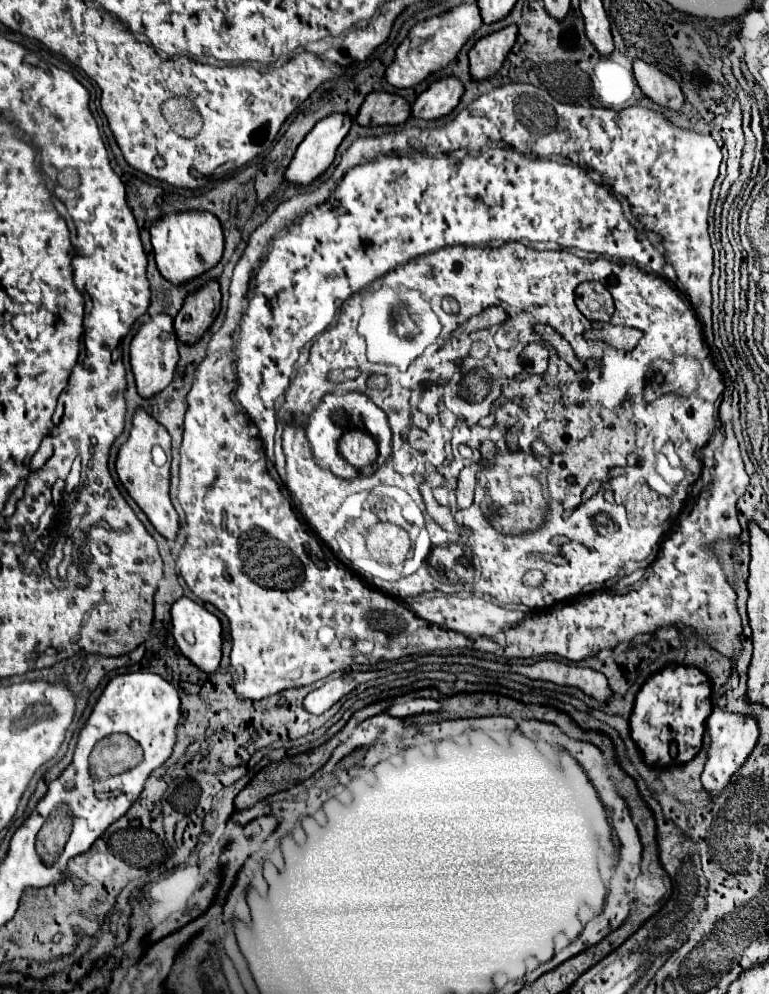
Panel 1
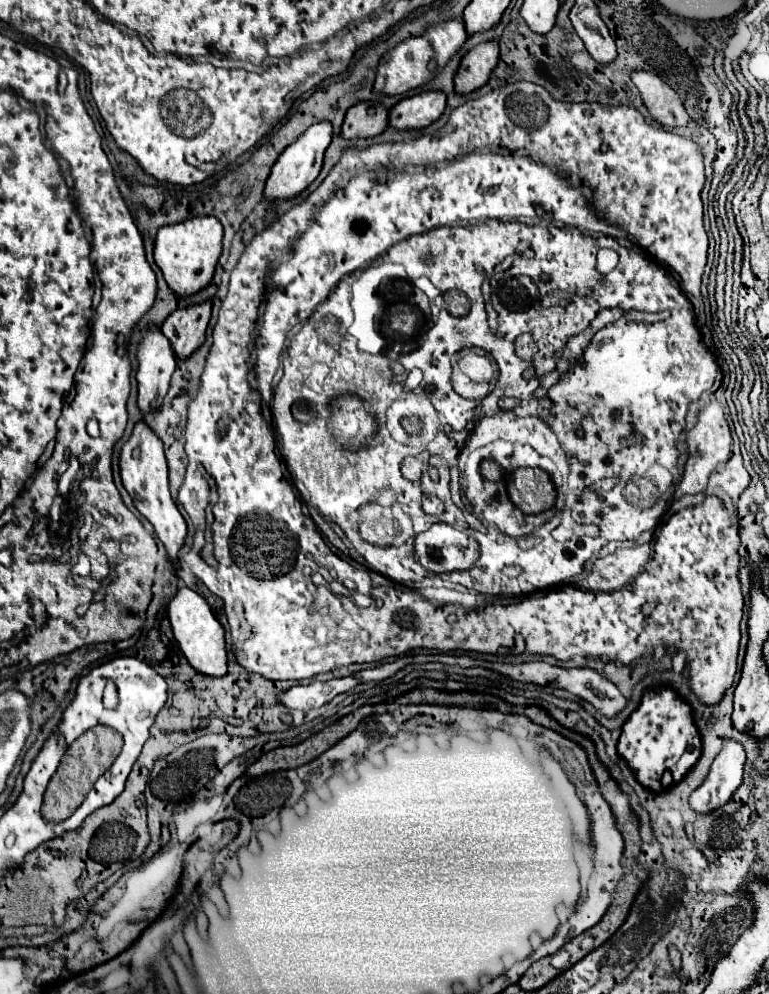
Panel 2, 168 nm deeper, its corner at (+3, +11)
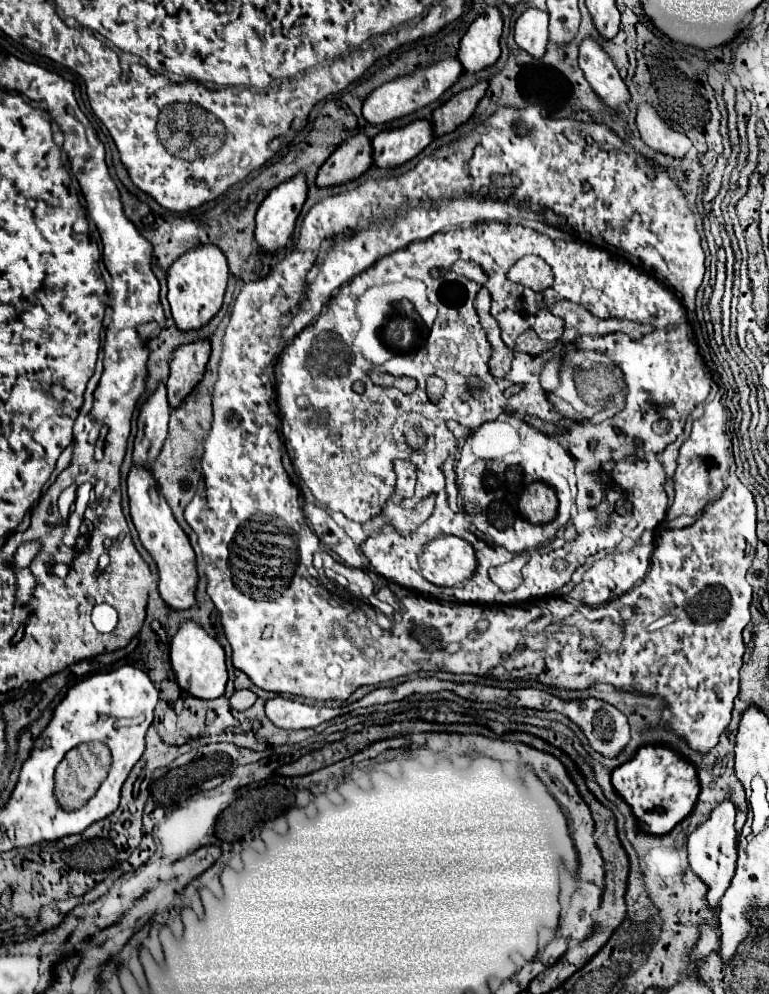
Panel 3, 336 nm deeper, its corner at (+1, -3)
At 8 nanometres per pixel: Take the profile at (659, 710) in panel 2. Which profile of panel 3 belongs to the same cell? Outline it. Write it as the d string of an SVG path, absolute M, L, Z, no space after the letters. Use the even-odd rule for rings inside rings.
M643 745L635 751L633 759L613 769L611 775L615 791L633 807L639 825L653 835L669 833L679 821L683 821L699 795L697 769L681 753L673 751L669 745ZM655 807L663 807L663 813L657 813Z

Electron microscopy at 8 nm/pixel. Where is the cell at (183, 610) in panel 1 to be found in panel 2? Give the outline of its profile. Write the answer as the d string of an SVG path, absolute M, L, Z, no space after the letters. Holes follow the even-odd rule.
M181 587L179 593L175 595L175 599L169 603L169 621L173 627L175 641L179 643L179 649L183 651L189 665L197 673L209 675L209 677L223 677L227 673L225 629L215 619L215 615L211 613L211 607L199 593L195 593L187 587Z

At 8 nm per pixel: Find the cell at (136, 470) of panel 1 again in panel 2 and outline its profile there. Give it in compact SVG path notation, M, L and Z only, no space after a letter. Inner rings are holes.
M137 423L135 425L129 441L121 449L119 467L121 467L123 487L131 495L137 511L153 525L159 541L165 545L165 551L169 555L169 561L173 563L173 567L177 567L177 563L179 563L177 553L179 553L179 549L185 543L187 523L185 523L183 515L179 513L179 509L173 503L171 493L169 493L167 459L165 459L165 453L163 453L163 443L159 441L159 437L155 437L155 433L151 433L147 429L147 423Z

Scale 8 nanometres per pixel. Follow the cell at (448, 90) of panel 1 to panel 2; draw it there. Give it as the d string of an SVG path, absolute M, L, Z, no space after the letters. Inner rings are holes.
M425 91L405 97L389 111L389 127L397 131L423 129L443 115L445 99L447 97L441 91Z

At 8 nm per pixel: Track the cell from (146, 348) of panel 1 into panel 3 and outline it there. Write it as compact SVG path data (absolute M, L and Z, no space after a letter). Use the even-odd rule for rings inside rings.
M165 381L157 385L157 391L141 405L139 419L137 419L137 437L135 437L135 451L133 461L143 467L151 467L155 457L159 455L163 441L167 437L167 423L169 423L169 401L167 401L167 387Z

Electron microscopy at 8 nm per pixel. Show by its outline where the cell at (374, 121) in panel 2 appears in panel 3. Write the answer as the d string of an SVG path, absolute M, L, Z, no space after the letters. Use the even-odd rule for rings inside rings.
M357 133L349 137L345 143L341 143L341 147L337 147L337 151L323 163L315 183L319 187L345 183L349 179L363 175L371 167L371 163L373 163L371 139L363 133Z

